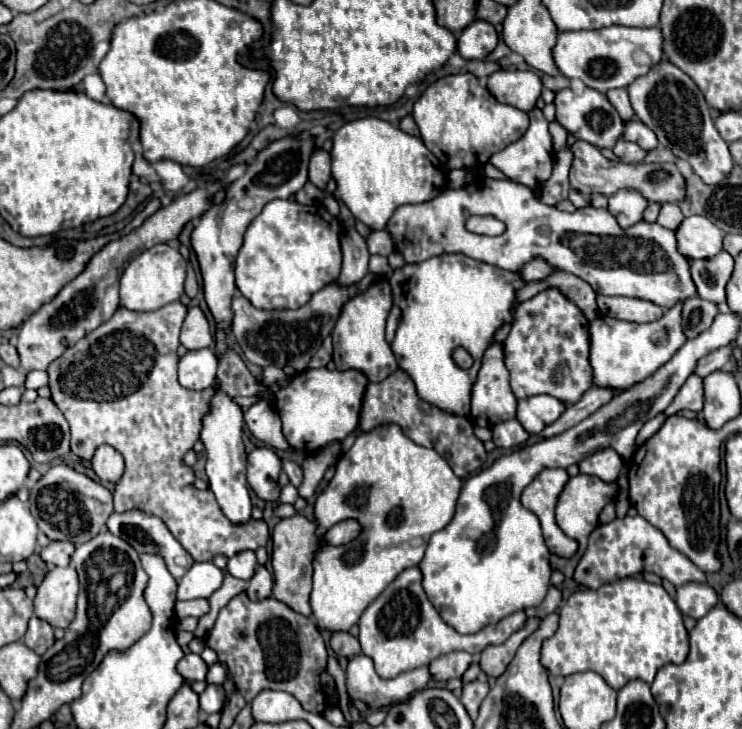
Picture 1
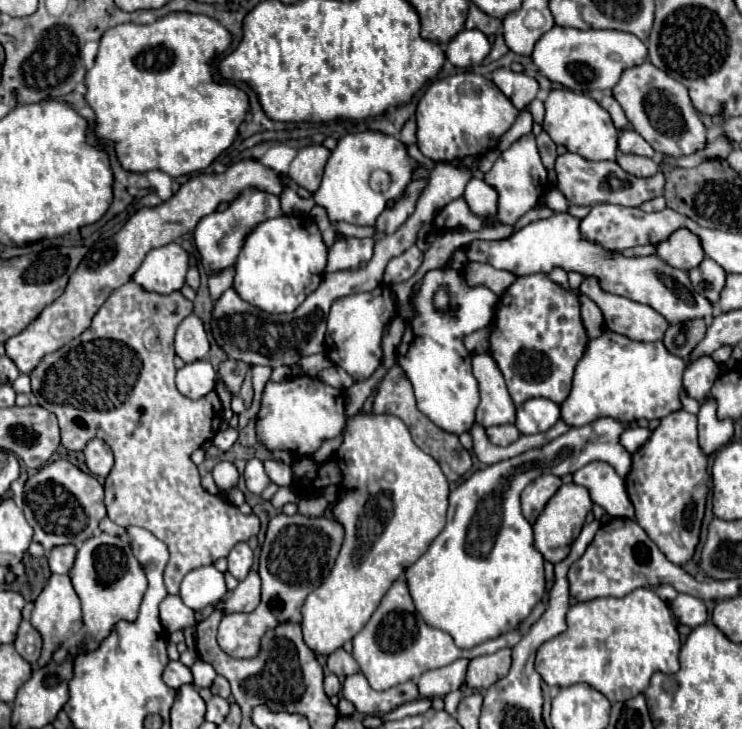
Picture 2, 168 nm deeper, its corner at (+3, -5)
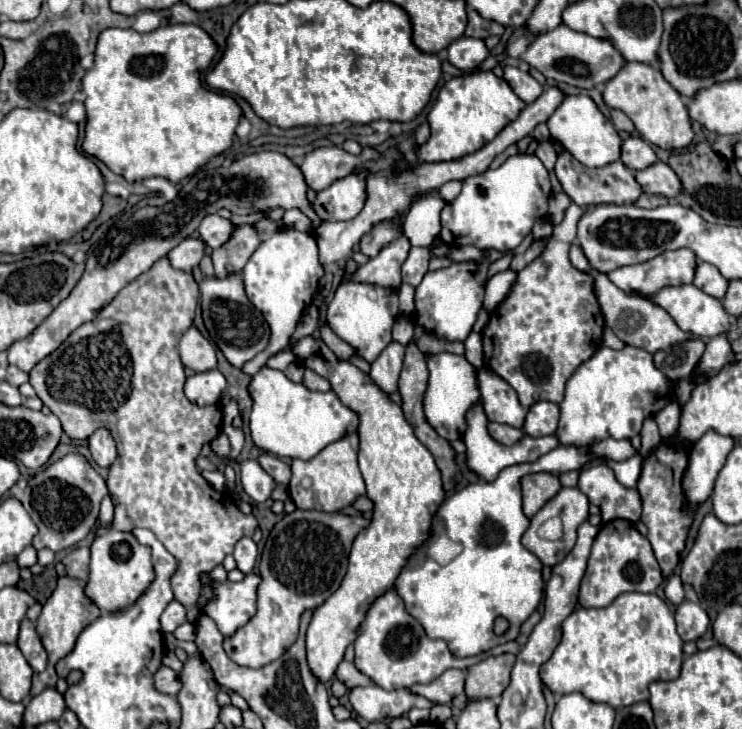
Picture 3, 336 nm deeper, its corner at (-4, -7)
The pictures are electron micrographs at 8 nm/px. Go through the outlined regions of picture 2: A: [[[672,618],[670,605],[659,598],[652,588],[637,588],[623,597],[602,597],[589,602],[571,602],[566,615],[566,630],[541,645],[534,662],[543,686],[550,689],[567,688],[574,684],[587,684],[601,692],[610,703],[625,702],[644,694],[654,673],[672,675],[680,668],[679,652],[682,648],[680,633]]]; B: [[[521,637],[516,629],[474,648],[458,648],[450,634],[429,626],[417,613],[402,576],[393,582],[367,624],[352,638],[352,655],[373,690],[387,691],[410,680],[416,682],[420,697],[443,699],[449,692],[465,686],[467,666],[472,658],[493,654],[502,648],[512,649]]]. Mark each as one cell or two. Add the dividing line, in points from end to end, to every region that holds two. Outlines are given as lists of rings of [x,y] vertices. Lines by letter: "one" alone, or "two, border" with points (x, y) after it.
A: one
B: two, border (469, 661), (465, 657), (455, 659), (446, 665), (425, 671), (416, 681)

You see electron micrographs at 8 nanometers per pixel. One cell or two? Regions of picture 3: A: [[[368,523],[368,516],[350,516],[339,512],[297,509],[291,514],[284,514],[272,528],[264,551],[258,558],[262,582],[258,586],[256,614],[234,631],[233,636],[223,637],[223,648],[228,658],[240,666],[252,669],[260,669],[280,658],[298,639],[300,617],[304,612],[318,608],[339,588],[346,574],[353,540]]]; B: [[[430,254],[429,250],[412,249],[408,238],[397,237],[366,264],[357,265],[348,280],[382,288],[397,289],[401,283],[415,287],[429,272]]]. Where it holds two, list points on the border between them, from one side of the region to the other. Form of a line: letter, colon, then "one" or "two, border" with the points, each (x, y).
A: one
B: two, border (412, 249), (400, 266), (401, 282)

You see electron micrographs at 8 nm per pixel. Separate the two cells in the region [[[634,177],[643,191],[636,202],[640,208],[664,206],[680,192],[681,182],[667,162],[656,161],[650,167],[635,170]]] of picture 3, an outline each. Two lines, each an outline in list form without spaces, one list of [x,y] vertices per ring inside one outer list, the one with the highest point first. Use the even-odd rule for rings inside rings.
[[[656,161],[650,167],[635,170],[634,177],[643,193],[658,194],[673,201],[680,192],[681,182],[667,162]]]
[[[642,193],[639,200],[636,202],[636,205],[644,209],[653,209],[658,208],[658,206],[664,206],[667,203],[671,203],[671,201],[668,198],[665,198],[665,196]]]

